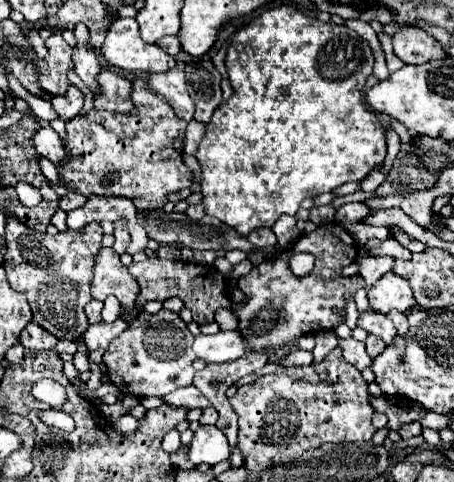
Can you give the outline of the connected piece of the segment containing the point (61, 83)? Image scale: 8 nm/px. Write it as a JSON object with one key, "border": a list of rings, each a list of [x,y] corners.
{"border":[[[52,34],[46,40],[46,46],[48,46],[46,60],[38,60],[36,56],[30,56],[30,58],[40,68],[40,86],[50,94],[60,96],[66,92],[66,88],[70,84],[66,72],[72,68],[72,62],[70,62],[72,48],[64,42],[64,38],[60,34]]]}

